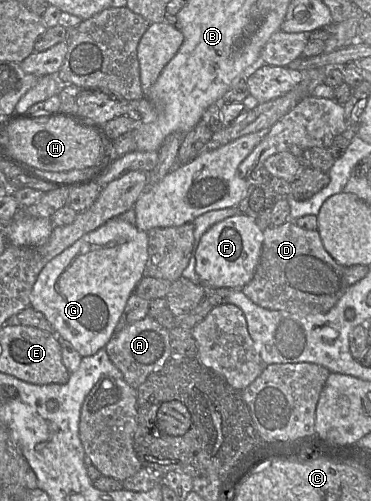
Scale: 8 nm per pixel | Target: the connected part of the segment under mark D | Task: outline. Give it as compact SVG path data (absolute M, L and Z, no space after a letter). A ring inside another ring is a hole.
M286 221L278 227L268 227L263 231L264 241L259 264L253 278L243 288L243 293L255 304L268 310L287 311L305 316L327 313L344 295L349 285L344 277L345 267L338 264L325 250L317 230L306 230Z

